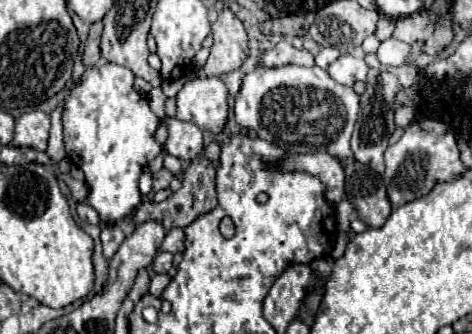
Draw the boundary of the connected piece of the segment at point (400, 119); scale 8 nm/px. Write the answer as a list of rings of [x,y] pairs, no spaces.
[[[401,107],[395,113],[395,123],[397,127],[407,127],[413,123],[413,107]]]

